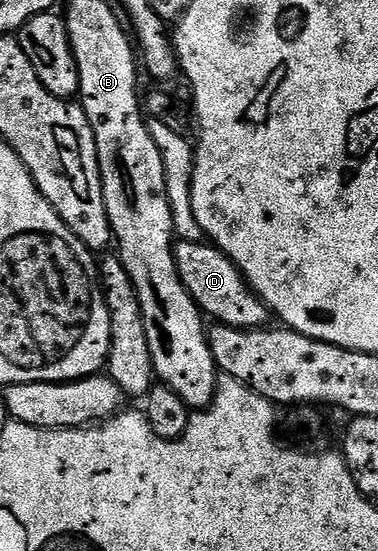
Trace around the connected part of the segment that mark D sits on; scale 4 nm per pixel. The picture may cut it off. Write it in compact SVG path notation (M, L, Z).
M177 240L174 248L178 275L182 283L209 318L216 317L212 319L235 329L263 329L269 324L268 306L248 286L248 282L240 273L240 268L222 250L211 243L182 240Z

